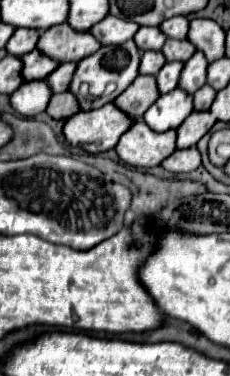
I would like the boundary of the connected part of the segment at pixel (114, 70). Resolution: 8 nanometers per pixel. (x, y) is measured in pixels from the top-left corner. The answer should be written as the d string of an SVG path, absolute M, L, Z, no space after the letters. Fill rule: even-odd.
M128 40L128 42L120 44L120 46L102 46L102 48L100 48L96 54L92 54L92 56L88 56L88 58L80 60L80 62L78 62L78 70L76 70L76 74L74 74L74 80L72 80L72 84L70 84L70 90L72 90L72 92L78 96L82 110L100 108L102 104L112 102L112 100L114 100L114 98L120 94L120 90L124 90L124 86L130 86L130 84L134 82L134 78L140 74L140 72L138 72L140 58L142 58L140 48L134 44L134 40ZM100 74L104 74L104 76L108 76L108 74L110 74L110 80L112 80L112 82L116 82L116 84L118 84L118 88L116 88L112 94L108 94L108 96L92 98L92 96L88 94L90 76L100 76Z

